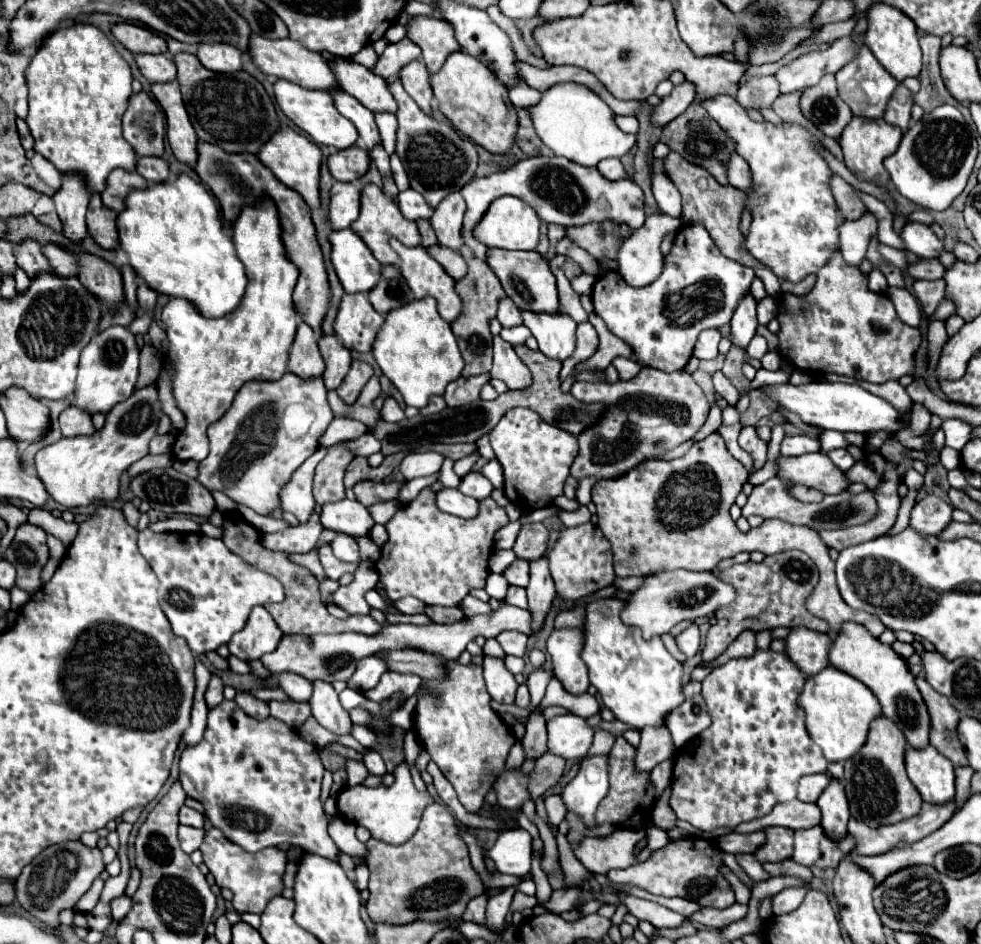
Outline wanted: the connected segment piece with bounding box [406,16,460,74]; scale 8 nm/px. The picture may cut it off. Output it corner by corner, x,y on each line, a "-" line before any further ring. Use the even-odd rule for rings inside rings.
414,16
406,26
406,36
420,46
426,68
434,74
442,68
446,58
460,50
452,26
434,16

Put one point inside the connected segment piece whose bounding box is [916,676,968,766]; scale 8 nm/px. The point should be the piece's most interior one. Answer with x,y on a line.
943,737

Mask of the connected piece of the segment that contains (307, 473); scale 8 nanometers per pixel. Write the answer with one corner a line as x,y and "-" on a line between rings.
318,448
318,452
314,452
292,476
292,480
282,488
280,498
282,498
282,510
292,512
298,522
308,522
308,518
312,516
316,502
314,502
314,494
312,494
312,480
314,480
314,468
318,466
318,462
324,458
326,448

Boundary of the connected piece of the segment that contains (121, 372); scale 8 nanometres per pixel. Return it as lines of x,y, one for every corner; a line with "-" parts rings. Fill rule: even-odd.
122,326
106,328
104,332
96,334
90,340
90,344
82,350
72,406
88,412
90,416
96,412
106,414
116,404
132,396
136,378
138,378
138,348
134,336
130,334
128,328

